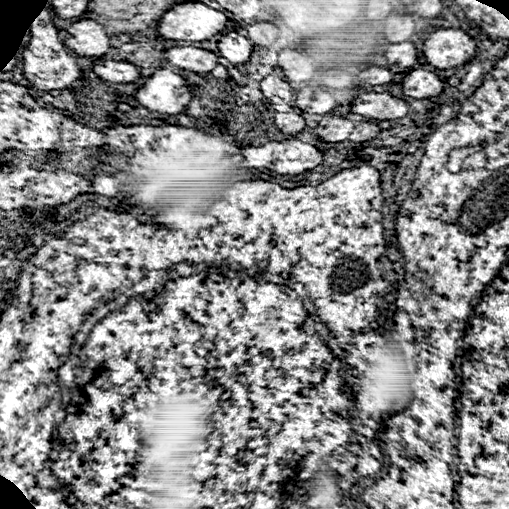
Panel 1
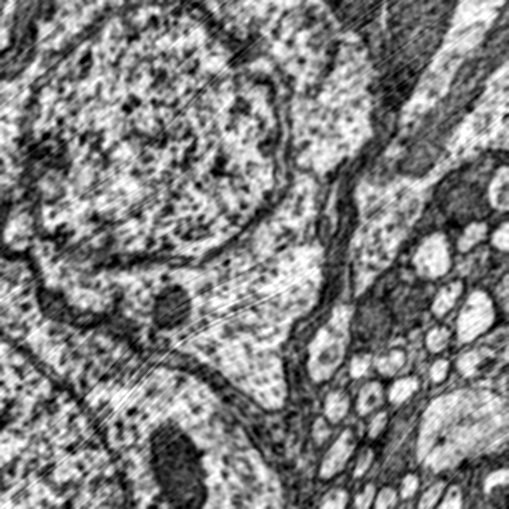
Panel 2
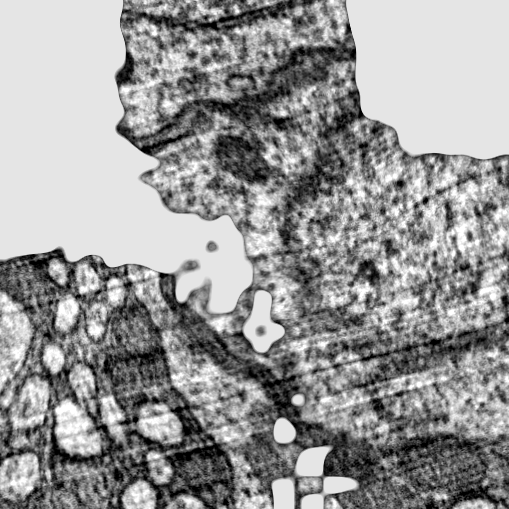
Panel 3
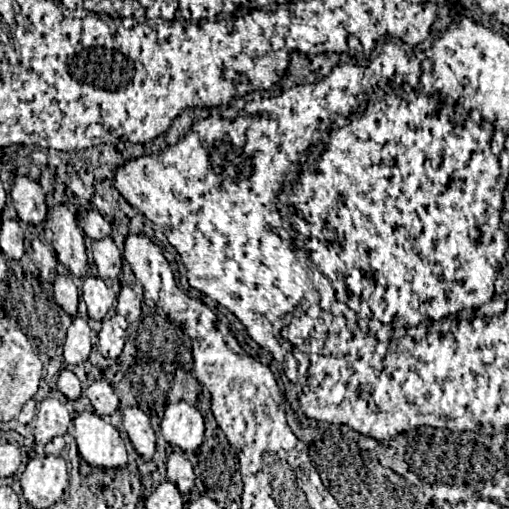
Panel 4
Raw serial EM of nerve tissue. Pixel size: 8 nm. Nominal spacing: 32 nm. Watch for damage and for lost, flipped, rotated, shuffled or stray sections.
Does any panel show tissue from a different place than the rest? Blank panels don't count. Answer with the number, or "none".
none

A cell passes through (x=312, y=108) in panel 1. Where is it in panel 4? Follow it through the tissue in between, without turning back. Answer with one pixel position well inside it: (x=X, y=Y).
(x=99, y=300)

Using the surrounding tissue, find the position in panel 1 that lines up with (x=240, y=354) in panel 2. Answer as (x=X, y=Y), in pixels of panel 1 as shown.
(x=348, y=206)

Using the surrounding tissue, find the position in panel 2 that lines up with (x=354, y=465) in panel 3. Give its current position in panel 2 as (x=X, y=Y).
(x=390, y=64)

